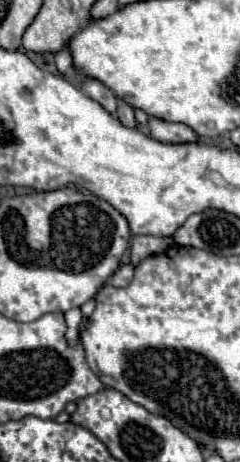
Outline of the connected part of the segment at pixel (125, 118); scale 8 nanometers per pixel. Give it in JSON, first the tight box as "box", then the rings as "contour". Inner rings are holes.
{"box":[116,103,136,127],"contour":[[[120,103],[118,111],[116,111],[116,117],[122,125],[128,125],[128,127],[134,127],[136,125],[136,119],[134,119],[134,109],[126,103]]]}

